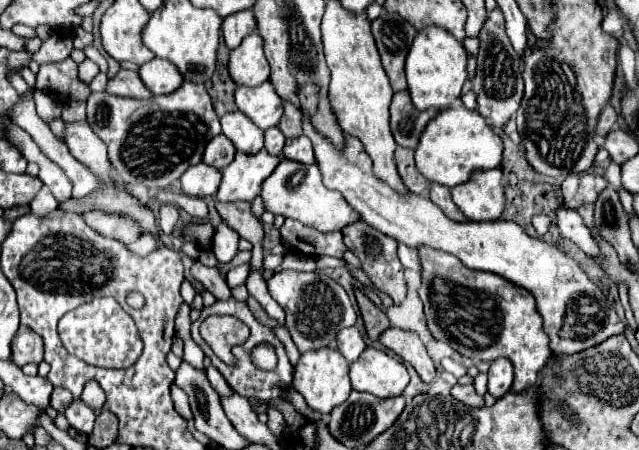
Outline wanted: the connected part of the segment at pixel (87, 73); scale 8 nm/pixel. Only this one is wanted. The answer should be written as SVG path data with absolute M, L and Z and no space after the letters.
M86 58L86 60L80 62L80 66L78 66L78 74L80 74L80 80L92 82L92 78L98 74L98 66L96 66L90 58Z

